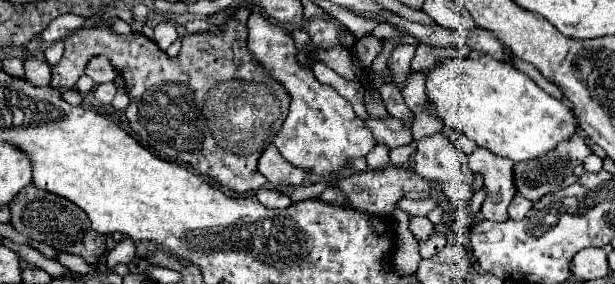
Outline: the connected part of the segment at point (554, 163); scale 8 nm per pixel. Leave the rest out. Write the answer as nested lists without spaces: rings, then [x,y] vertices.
[[[574,134],[570,140],[564,140],[562,144],[558,144],[558,148],[554,148],[554,152],[548,152],[548,156],[540,156],[538,160],[528,160],[528,162],[516,162],[512,168],[516,192],[532,202],[540,200],[544,194],[550,194],[550,192],[562,188],[564,182],[572,176],[574,168],[580,166],[588,154],[590,154],[590,148],[584,142],[584,138],[580,134]]]

